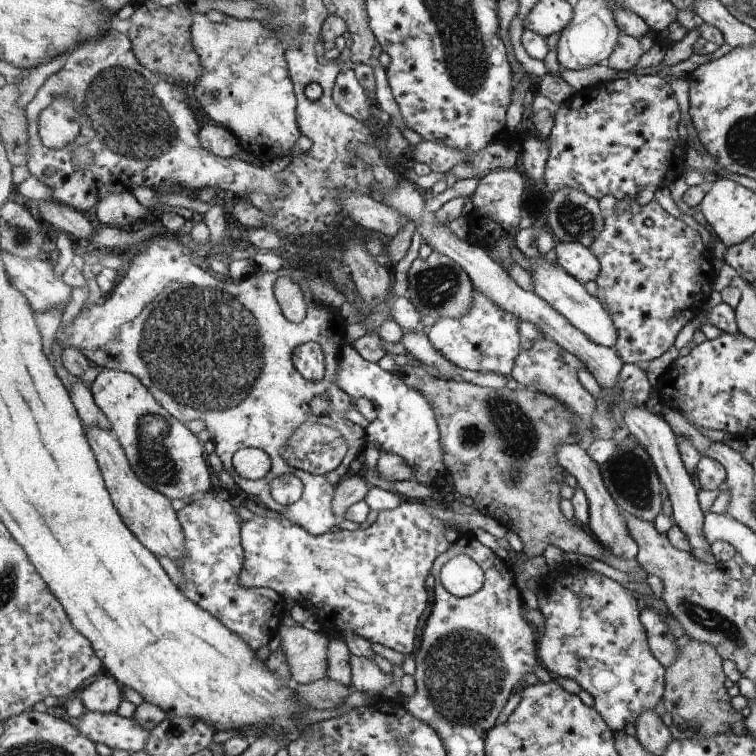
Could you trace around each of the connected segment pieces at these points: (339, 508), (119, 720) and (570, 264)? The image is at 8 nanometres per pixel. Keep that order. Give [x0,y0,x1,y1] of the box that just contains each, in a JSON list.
[[333,474,370,520],[71,709,150,753],[555,240,602,284]]

